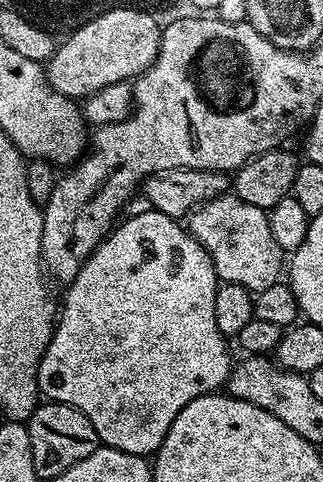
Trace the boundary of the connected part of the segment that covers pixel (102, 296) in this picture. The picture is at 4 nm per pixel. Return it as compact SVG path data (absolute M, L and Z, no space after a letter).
M156 209L146 211L142 215L125 216L101 241L96 250L85 259L84 266L67 286L68 294L64 297L64 305L62 301L59 306L52 338L36 372L36 387L39 396L48 401L61 401L64 405L82 411L82 415L90 419L101 446L126 451L130 455L143 458L155 454L166 439L174 419L178 419L182 407L186 407L186 403L194 399L204 397L207 393L223 390L234 368L234 360L232 361L231 355L228 354L229 342L218 331L218 323L214 323L214 295L217 288L218 278L210 255L202 247L202 243L198 243L198 239L194 239L177 218L162 215Z

